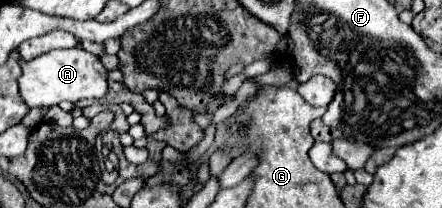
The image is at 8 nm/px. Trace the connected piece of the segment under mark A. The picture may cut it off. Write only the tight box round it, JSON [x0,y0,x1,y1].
[19,46,107,108]

